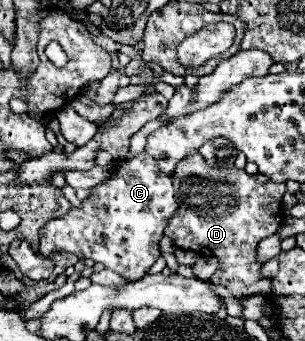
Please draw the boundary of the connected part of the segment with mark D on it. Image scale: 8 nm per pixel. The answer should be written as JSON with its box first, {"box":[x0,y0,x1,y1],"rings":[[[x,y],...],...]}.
{"box":[164,152,286,300],"rings":[[[198,152],[188,156],[186,160],[182,160],[176,166],[176,174],[172,176],[172,180],[174,180],[178,210],[170,218],[164,234],[182,250],[192,250],[202,256],[218,258],[220,268],[212,274],[210,282],[228,288],[234,298],[242,300],[242,298],[256,296],[256,294],[268,296],[270,288],[272,288],[272,278],[262,276],[260,270],[262,270],[264,262],[256,260],[256,252],[258,252],[258,242],[266,236],[276,234],[278,228],[282,226],[282,220],[276,220],[276,218],[280,218],[278,214],[282,212],[282,196],[286,192],[286,186],[282,182],[276,184],[262,174],[250,176],[250,174],[246,174],[246,170],[240,170],[236,166],[232,166],[232,168],[210,166]]]}

